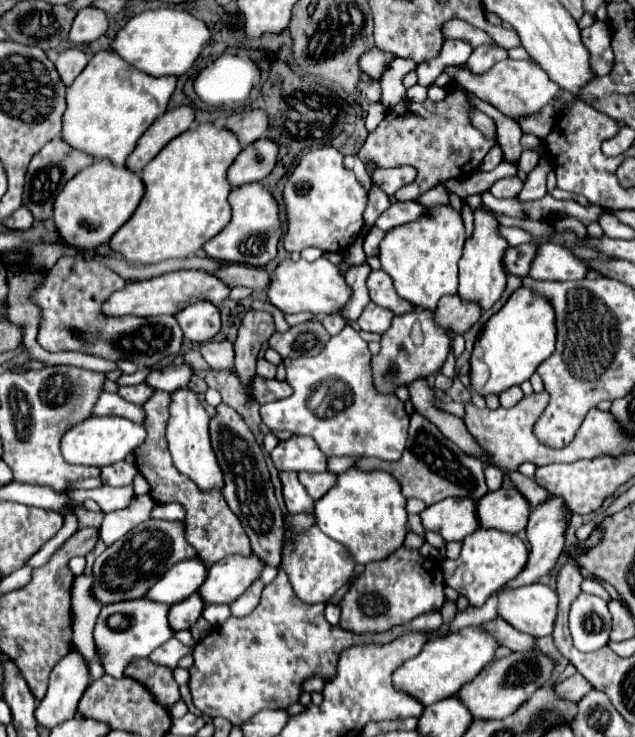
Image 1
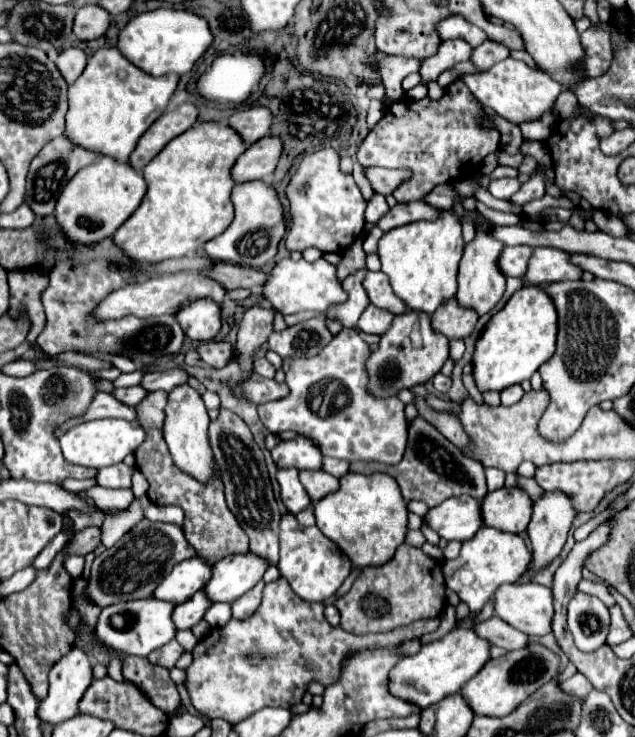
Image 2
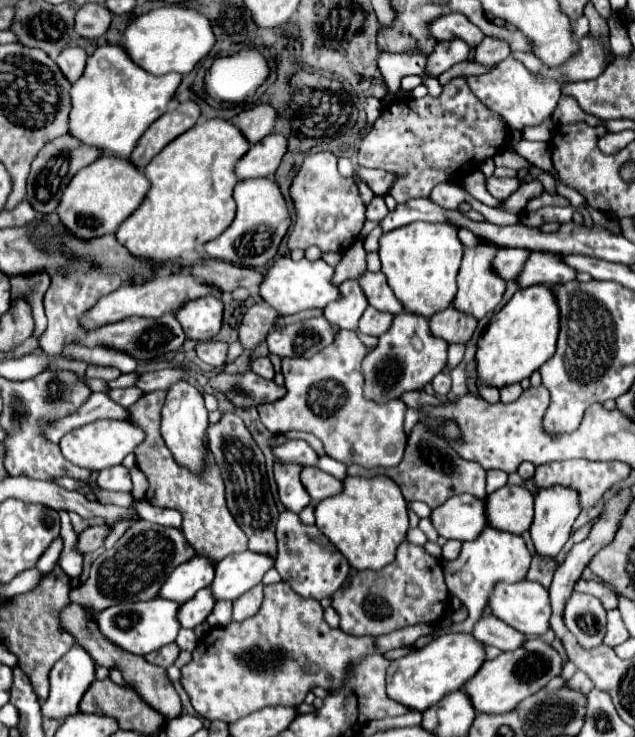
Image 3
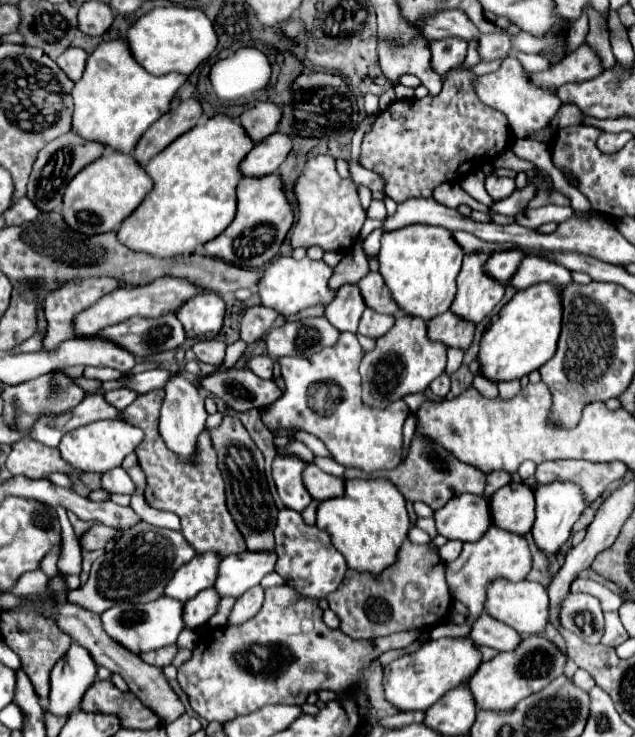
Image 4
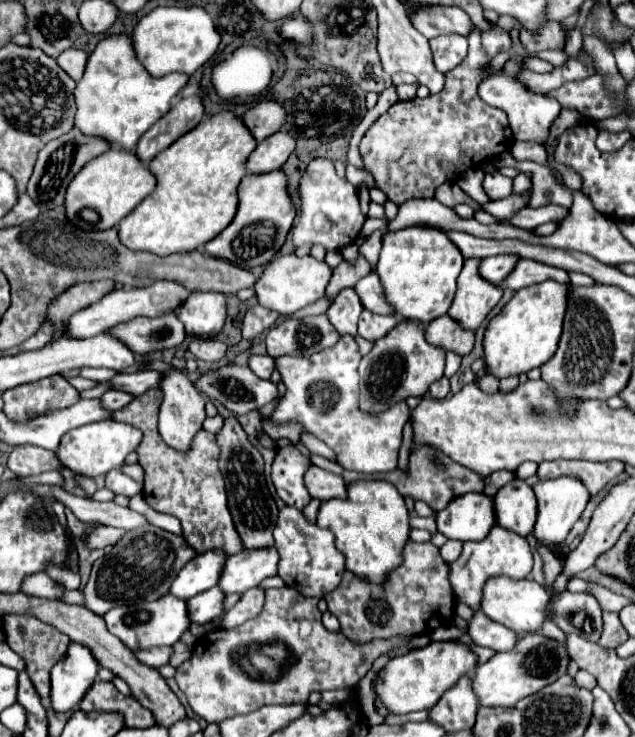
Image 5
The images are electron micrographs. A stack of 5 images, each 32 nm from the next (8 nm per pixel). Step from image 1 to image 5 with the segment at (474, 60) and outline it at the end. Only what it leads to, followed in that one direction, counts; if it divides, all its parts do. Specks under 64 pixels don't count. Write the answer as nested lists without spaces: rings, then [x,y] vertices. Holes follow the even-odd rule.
[[[494,26],[492,30],[482,34],[482,50],[486,52],[488,58],[494,58],[500,52],[506,52],[512,48],[512,38],[508,34],[508,30],[502,30],[498,26]]]

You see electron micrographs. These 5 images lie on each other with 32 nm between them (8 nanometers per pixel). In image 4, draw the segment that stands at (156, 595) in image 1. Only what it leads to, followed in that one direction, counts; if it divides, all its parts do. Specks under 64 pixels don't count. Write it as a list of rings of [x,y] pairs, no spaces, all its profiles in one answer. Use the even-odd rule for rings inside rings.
[[[194,556],[190,562],[180,566],[164,588],[164,596],[188,602],[200,590],[210,588],[216,580],[216,556]]]

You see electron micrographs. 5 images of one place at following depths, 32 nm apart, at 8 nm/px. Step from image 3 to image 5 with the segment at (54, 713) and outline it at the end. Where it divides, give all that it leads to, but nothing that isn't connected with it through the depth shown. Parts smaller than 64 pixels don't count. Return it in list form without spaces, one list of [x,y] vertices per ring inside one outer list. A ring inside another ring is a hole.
[[[70,642],[64,658],[52,668],[52,710],[70,712],[78,708],[86,690],[94,684],[96,674],[98,662],[92,652],[78,642]]]

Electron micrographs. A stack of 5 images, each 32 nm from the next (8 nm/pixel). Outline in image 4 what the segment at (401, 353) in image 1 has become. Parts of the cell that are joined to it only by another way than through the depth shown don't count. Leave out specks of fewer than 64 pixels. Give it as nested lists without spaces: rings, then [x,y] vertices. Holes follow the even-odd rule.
[[[402,314],[396,318],[390,332],[378,338],[376,348],[362,358],[362,400],[364,404],[384,408],[384,404],[400,400],[406,394],[424,392],[428,384],[444,372],[444,368],[446,346],[436,340],[428,340],[428,324],[424,320]]]

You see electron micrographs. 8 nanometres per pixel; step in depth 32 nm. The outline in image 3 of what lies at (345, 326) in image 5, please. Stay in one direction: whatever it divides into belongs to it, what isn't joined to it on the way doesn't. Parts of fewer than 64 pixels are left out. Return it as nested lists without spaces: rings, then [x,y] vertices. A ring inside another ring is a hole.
[[[360,276],[340,284],[340,292],[344,298],[328,304],[328,308],[324,310],[324,316],[330,324],[338,324],[344,330],[358,330],[358,320],[368,306],[368,300],[358,282]]]

